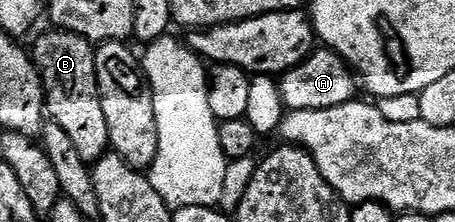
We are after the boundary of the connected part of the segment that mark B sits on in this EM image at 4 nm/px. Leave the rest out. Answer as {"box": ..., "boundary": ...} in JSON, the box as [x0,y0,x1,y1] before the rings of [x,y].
{"box":[30,27,110,163],"boundary":[[[55,27],[49,30],[30,49],[30,56],[44,81],[47,116],[66,130],[82,159],[95,163],[110,149],[110,127],[106,127],[96,78],[96,49],[93,42],[82,35]]]}

